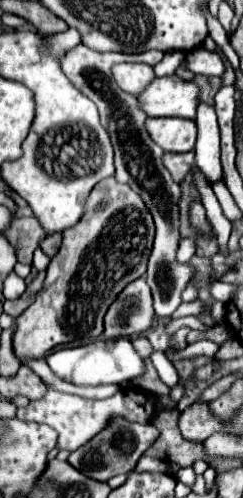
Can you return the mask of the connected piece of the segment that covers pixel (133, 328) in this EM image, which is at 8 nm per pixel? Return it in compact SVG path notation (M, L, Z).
M139 277L131 281L119 297L113 301L105 315L105 339L117 337L133 337L145 333L153 327L155 311L153 311L153 297L147 281Z

